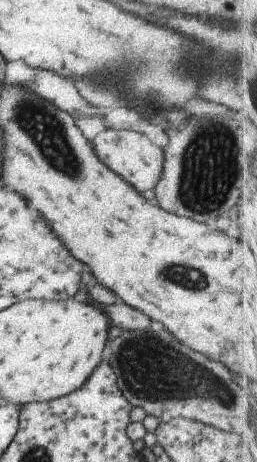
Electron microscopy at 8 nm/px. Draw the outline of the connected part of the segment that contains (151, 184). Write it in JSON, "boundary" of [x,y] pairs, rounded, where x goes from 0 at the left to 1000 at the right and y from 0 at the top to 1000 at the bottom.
{"boundary":[[[405,279],[354,305],[354,312],[374,338],[459,381],[494,390],[529,416],[556,420],[572,411],[591,413],[615,398],[638,368],[638,329],[564,290],[514,281]]]}

